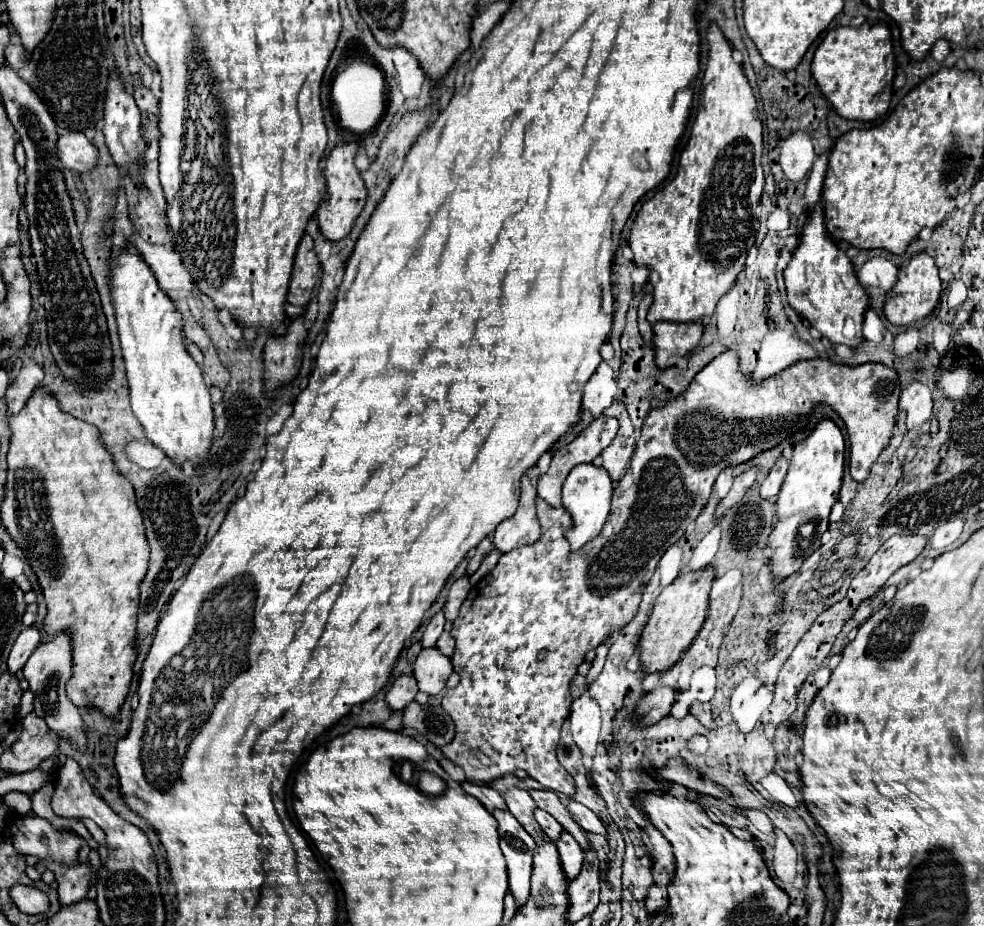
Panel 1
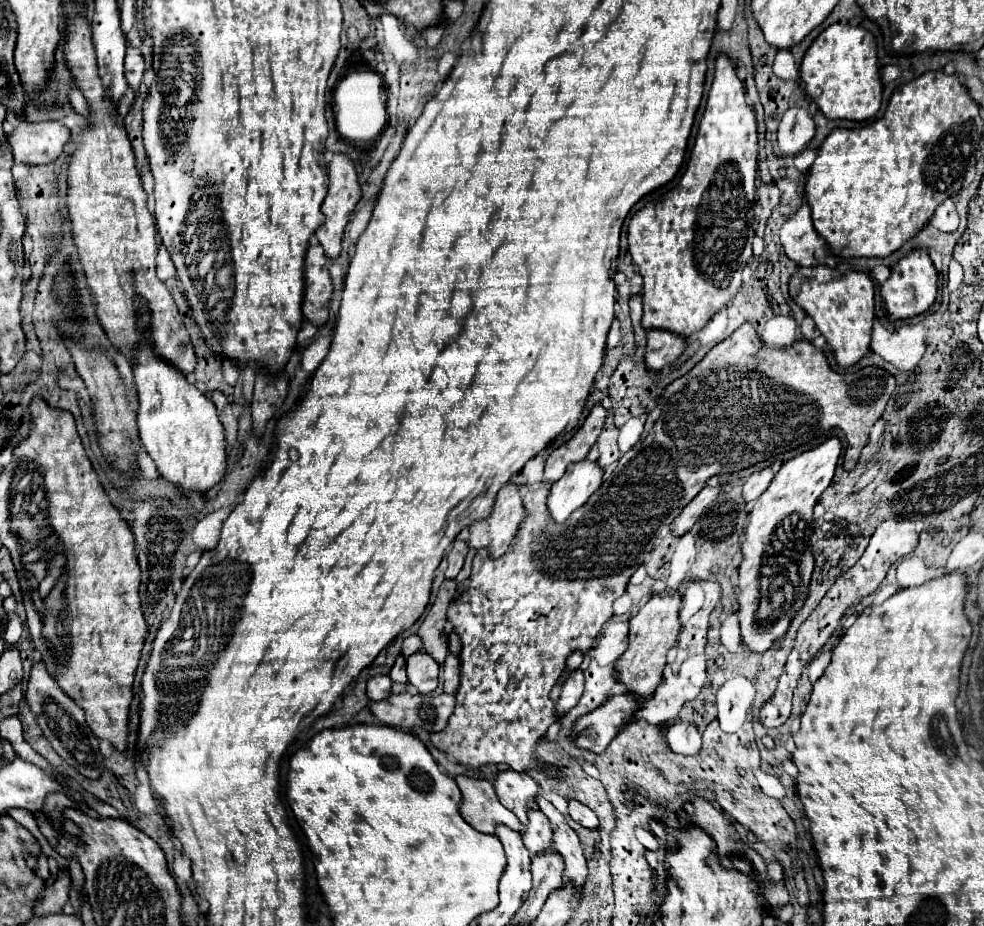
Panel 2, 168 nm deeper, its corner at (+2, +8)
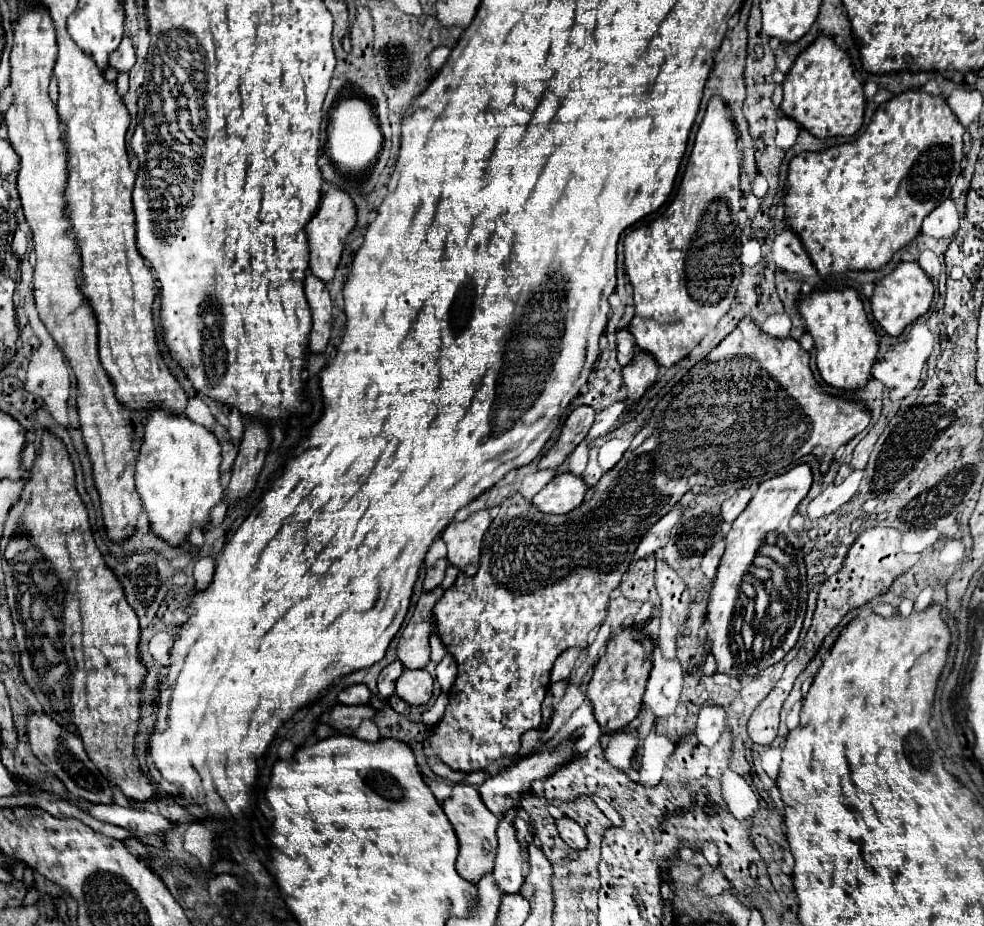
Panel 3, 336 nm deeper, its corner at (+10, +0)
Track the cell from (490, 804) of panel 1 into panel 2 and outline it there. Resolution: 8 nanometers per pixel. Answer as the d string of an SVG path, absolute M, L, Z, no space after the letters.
M456 777L456 783L462 791L460 815L480 833L494 835L494 827L498 823L506 823L506 827L514 831L522 831L522 823L518 817L508 811L496 797L496 791L490 781L486 779L472 779L472 777Z

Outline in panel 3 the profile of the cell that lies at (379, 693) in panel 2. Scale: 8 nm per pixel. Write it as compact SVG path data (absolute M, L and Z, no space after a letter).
M350 685L338 695L338 701L344 705L366 705L370 703L370 689L366 685Z

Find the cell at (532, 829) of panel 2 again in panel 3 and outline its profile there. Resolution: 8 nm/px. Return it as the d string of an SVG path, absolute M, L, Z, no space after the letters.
M506 817L500 819L498 837L500 837L500 847L496 855L494 875L498 875L498 883L502 883L502 889L506 893L518 893L522 889L526 873L526 851L522 849L516 837L514 821Z

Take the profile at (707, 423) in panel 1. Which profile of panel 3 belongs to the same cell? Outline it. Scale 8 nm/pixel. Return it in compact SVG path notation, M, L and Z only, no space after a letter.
M744 317L738 327L720 341L718 347L714 347L702 361L698 361L684 377L682 381L678 381L670 393L666 393L648 425L638 433L638 439L634 437L636 443L642 443L640 447L636 447L634 451L628 449L624 453L624 457L602 475L602 479L598 481L598 485L590 491L588 501L584 501L582 505L578 505L574 511L570 511L568 515L544 515L540 513L528 499L524 499L520 493L508 497L502 505L500 505L500 513L498 517L492 521L490 529L484 535L484 543L482 543L482 559L480 559L480 569L474 577L468 577L464 573L458 575L458 579L454 581L454 585L450 589L444 591L442 599L436 603L434 615L436 615L436 629L438 635L442 639L442 643L446 645L448 653L454 655L456 663L458 663L458 677L456 683L452 685L450 693L448 693L448 707L444 717L440 719L438 725L434 725L430 729L430 735L424 739L424 755L426 757L440 757L448 767L456 769L456 771L476 771L476 769L490 769L492 765L502 767L504 765L504 757L506 755L516 755L522 743L522 735L528 729L536 729L542 723L542 715L540 715L540 705L544 701L546 689L548 689L548 681L550 681L550 669L554 665L554 661L558 659L558 655L562 651L566 651L568 647L588 647L588 635L594 627L598 627L606 613L608 613L608 599L610 593L620 585L622 575L628 571L628 565L634 557L634 551L640 543L640 539L646 535L646 531L658 523L658 519L662 519L666 513L670 513L674 509L674 505L682 499L684 493L690 491L692 485L702 485L702 487L716 487L716 485L724 485L730 481L738 481L738 479L750 479L756 475L764 475L768 471L782 471L786 467L790 467L792 463L796 463L800 457L814 453L820 461L820 469L822 473L828 473L832 461L834 461L834 453L838 447L846 445L852 437L856 437L860 431L864 431L868 427L872 419L870 409L866 409L860 401L852 401L848 397L838 397L838 395L830 395L826 393L814 379L812 371L810 371L810 355L798 345L798 341L794 339L770 339L768 335L762 333L762 329L758 325L754 325L754 321L750 317Z

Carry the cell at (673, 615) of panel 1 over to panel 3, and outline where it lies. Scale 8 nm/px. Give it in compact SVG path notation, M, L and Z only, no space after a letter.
M634 625L624 627L618 635L614 635L608 641L606 653L598 659L594 667L594 675L588 683L586 697L592 701L594 717L600 723L602 731L616 731L626 727L630 721L634 721L642 709L642 697L646 689L648 675L652 671L652 655L654 655L654 643L648 635L640 635L634 631Z

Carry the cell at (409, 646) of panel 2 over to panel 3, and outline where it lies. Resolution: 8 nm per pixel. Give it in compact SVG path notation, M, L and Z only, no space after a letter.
M398 659L382 669L382 673L378 677L378 693L380 693L380 697L390 697L394 693L394 683L400 677L402 671L404 671L404 665Z

